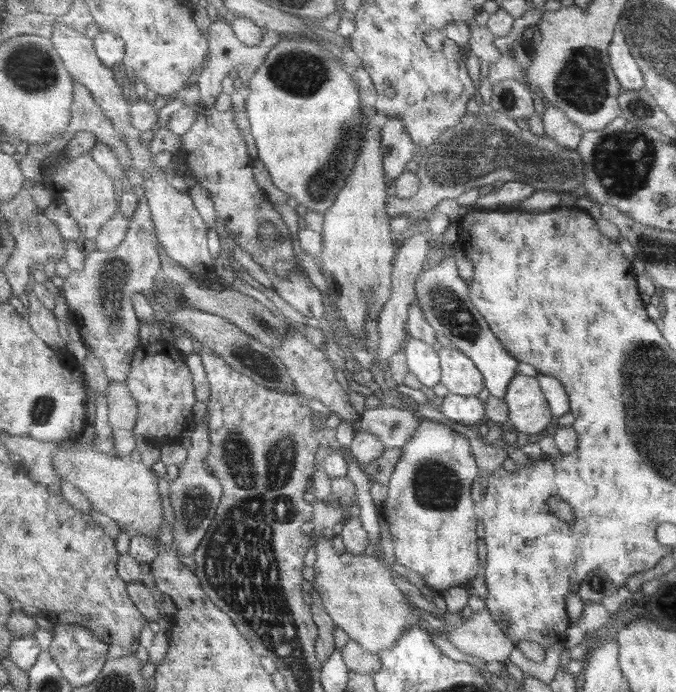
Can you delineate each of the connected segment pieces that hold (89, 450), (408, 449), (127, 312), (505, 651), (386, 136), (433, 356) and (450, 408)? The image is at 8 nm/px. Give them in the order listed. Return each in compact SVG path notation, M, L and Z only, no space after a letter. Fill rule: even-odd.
M76 444L66 448L60 446L54 454L53 462L56 471L63 480L75 486L91 502L95 511L108 515L120 530L131 536L143 535L156 537L161 534L163 526L163 504L159 496L159 478L151 467L143 462L133 462L128 458L109 456L94 448L91 444Z
M423 419L420 429L413 435L412 440L404 446L401 460L397 463L388 484L388 497L383 503L382 516L383 520L388 522L396 561L403 567L421 574L426 585L433 587L434 590L440 593L447 590L449 587L463 587L463 584L467 584L467 582L471 580L471 576L477 574L479 560L477 560L477 548L475 548L475 520L478 518L475 518L475 514L471 512L471 510L473 510L473 502L471 502L471 498L469 498L471 482L473 482L473 478L477 478L477 466L475 466L475 463L471 446L467 446L467 442L465 442L455 430L451 430L449 426L445 426L445 424L441 424L441 422L431 422L431 420ZM457 444L459 444L459 446L463 444L463 456L457 456Z
M141 195L138 209L130 219L126 239L115 250L101 252L96 249L90 252L86 255L86 267L81 272L70 270L65 278L62 290L69 316L75 320L74 325L84 346L91 349L107 367L105 374L112 382L124 382L129 378L134 352L141 340L133 294L151 294L158 288L163 262L160 248L148 198Z
M487 609L473 611L469 619L453 623L448 630L448 640L457 650L484 660L486 664L505 661L514 647Z
M397 117L389 118L382 126L383 164L389 180L400 177L407 164L415 160L415 148L405 123Z
M409 337L402 350L412 372L428 388L435 388L442 382L442 367L438 347L429 345L418 338Z
M448 392L440 408L447 419L474 428L477 420L483 416L484 406L481 406L477 396L461 396Z

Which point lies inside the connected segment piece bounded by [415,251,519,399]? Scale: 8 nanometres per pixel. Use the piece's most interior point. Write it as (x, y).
(443, 296)

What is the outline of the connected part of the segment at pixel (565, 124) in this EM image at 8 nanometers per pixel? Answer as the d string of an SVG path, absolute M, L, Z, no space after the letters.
M549 106L545 107L540 119L545 136L554 140L560 147L575 150L580 141L582 130L579 130L565 116L565 113L554 106Z

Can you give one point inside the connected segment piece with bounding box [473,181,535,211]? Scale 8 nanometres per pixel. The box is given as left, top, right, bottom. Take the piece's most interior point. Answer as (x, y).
(511, 192)

